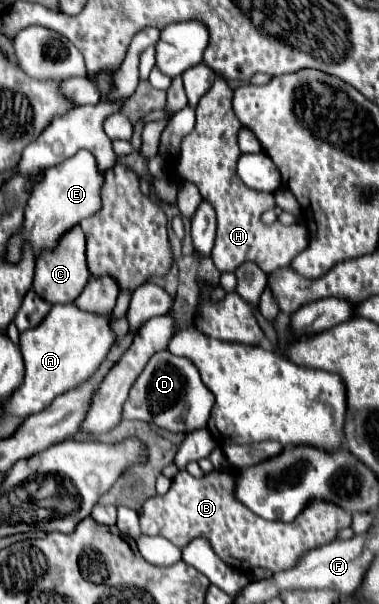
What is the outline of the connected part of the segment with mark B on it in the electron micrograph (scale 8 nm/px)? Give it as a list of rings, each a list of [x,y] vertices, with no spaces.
[[[179,471],[167,495],[155,495],[139,509],[143,535],[161,535],[179,549],[197,537],[205,537],[211,543],[211,549],[233,569],[245,563],[251,569],[261,567],[271,573],[279,573],[293,569],[307,551],[331,543],[339,529],[351,525],[351,515],[347,511],[323,501],[311,503],[295,521],[287,525],[265,521],[233,497],[231,485],[231,473],[225,471],[213,471],[201,479],[191,477],[187,471]]]

